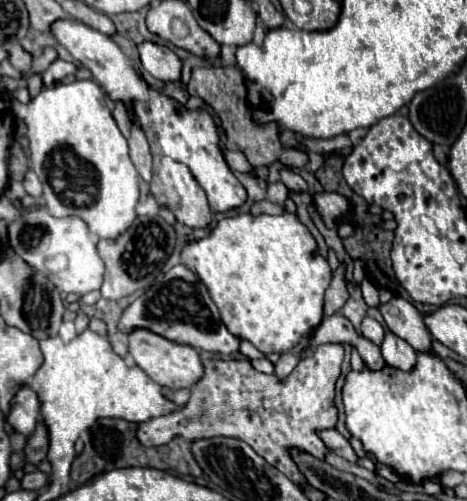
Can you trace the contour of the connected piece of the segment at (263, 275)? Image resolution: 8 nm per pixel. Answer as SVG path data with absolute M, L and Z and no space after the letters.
M238 213L220 219L208 237L188 241L180 253L182 263L194 271L206 285L212 301L220 309L228 331L250 341L262 353L288 353L302 337L318 329L324 313L324 291L332 281L332 269L318 253L318 245L304 223L294 213L282 215L250 215Z

